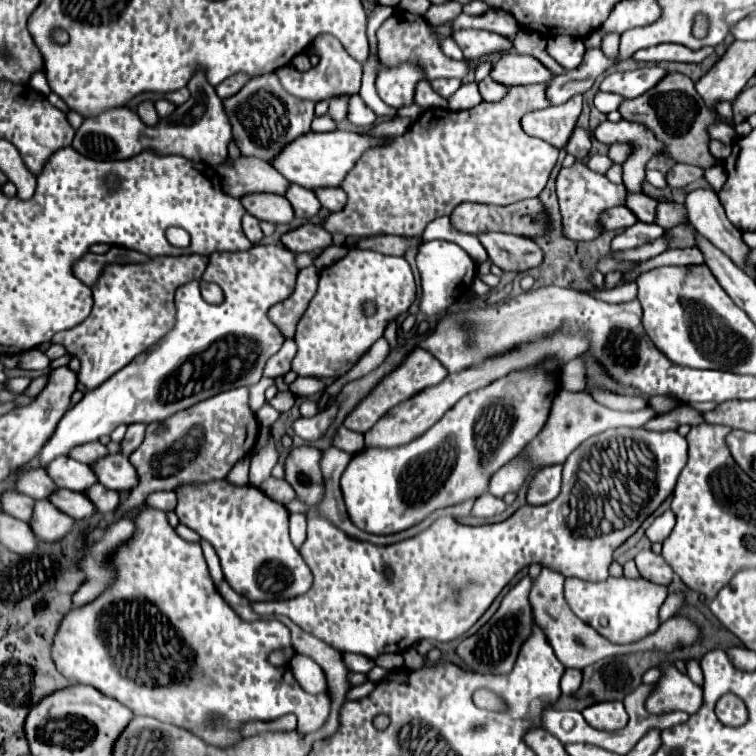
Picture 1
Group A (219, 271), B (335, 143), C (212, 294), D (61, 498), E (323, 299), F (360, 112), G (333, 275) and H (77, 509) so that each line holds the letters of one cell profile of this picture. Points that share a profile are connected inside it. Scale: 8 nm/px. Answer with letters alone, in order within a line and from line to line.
A
B
C
D H
E G
F

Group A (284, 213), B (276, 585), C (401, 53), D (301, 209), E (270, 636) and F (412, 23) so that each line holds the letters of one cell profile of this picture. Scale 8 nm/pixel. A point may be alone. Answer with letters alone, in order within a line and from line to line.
A
B
C F
D
E

